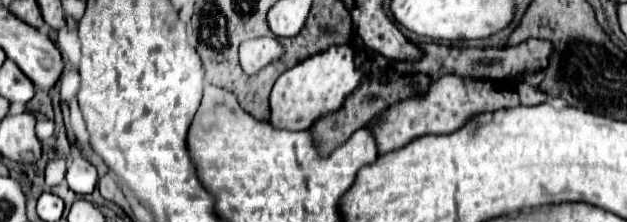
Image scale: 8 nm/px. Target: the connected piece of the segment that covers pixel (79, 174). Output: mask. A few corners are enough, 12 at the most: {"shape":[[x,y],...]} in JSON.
{"shape":[[82,156],[68,164],[66,182],[80,196],[96,188],[96,168]]}

